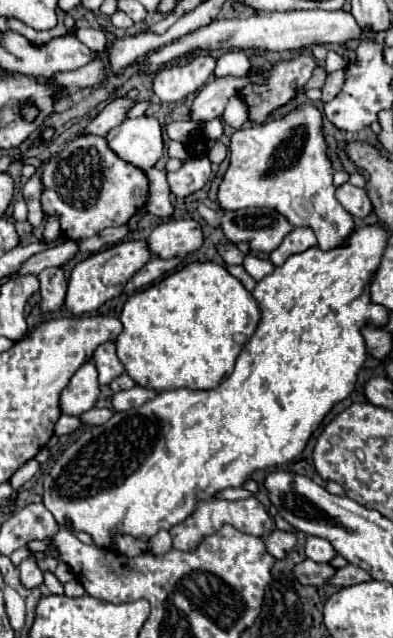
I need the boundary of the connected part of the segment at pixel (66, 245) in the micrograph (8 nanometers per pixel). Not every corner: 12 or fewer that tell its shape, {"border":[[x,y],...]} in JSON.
{"border":[[77,241],[37,253],[17,273],[39,275],[45,267],[63,267],[77,255]]}

